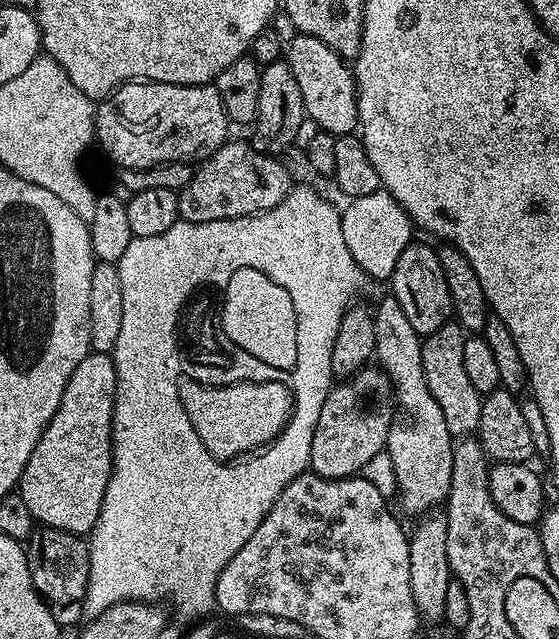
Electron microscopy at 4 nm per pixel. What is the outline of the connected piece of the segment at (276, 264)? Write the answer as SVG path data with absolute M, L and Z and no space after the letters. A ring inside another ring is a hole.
M290 187L288 194L279 202L279 206L275 206L266 212L258 212L256 216L240 216L239 218L231 218L230 220L216 220L215 222L187 222L178 219L177 223L171 226L171 230L167 230L163 234L155 234L155 238L143 238L142 236L134 236L131 246L127 246L127 251L123 254L123 258L116 263L119 270L119 282L123 282L123 326L119 330L119 342L115 342L112 350L112 358L115 362L115 374L117 375L117 401L113 407L113 469L111 470L111 478L107 482L107 494L103 498L103 506L99 510L99 518L95 522L92 532L88 533L87 543L89 545L89 585L87 586L87 594L85 595L85 603L83 612L86 617L92 618L103 614L103 610L107 610L111 606L123 603L124 600L140 600L142 602L161 602L164 596L173 600L173 604L185 616L197 616L201 618L206 615L204 613L210 607L214 607L217 598L217 583L219 576L223 574L223 570L227 566L227 562L231 562L231 558L235 558L235 554L239 554L239 550L243 550L247 538L251 538L251 534L255 534L255 530L259 530L259 522L263 522L263 518L271 510L271 506L275 506L275 502L279 498L279 494L283 494L283 490L296 476L309 468L309 455L311 454L311 438L315 434L315 422L319 422L319 410L323 410L323 402L327 398L329 389L335 383L333 367L331 366L331 350L335 346L335 334L339 334L339 322L343 318L343 314L358 299L357 296L364 290L368 284L371 284L370 277L366 276L364 270L355 262L355 258L351 258L351 250L347 250L347 242L343 242L343 226L341 225L341 212L333 204L328 204L323 197L317 192L312 192L309 188ZM198 282L205 283L205 296L213 296L213 292L209 292L209 288L217 288L217 292L221 292L221 296L225 296L225 304L221 304L221 308L217 308L217 296L213 296L213 304L209 304L209 308L213 308L213 316L209 316L209 324L213 324L213 328L217 328L217 332L201 332L201 328L197 328L197 316L199 316L199 308L197 304L201 304L201 300L197 300L197 290L195 284ZM203 356L205 356L205 380L202 382L205 386L228 386L237 381L263 381L284 383L288 386L293 394L293 410L290 414L289 421L282 429L281 433L272 441L260 449L259 454L250 455L248 458L242 459L240 462L222 462L213 457L203 446L203 442L199 440L199 436L195 432L195 427L191 424L190 418L187 418L187 411L184 410L182 402L179 398L178 382L180 378L193 378L200 382L203 378ZM209 376L225 376L225 380L209 380Z

